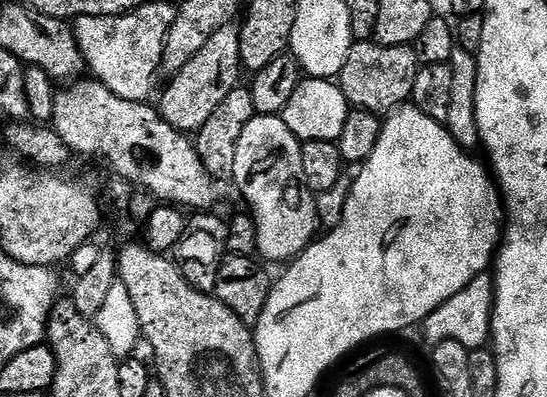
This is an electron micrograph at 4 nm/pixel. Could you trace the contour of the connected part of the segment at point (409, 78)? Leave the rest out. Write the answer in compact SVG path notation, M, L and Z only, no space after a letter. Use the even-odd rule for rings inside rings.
M376 41L354 42L339 76L341 92L347 97L350 108L370 111L382 117L412 100L415 77L419 70L417 52L412 46L383 45Z

